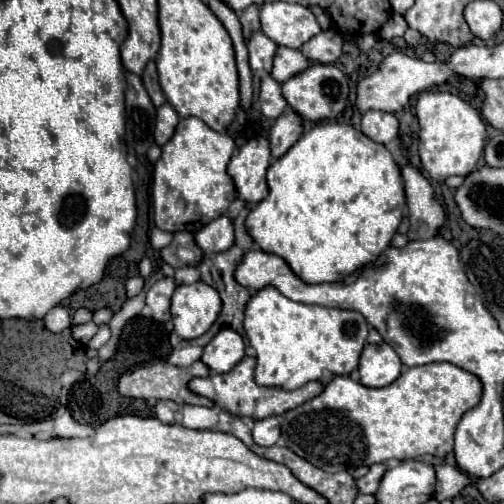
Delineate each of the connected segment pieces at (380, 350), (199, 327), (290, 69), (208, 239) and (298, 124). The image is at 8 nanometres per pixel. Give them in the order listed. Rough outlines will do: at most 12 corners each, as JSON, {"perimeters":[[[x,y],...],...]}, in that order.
{"perimeters":[[[366,343],[358,369],[366,387],[402,373],[388,343]],[[204,281],[176,287],[174,333],[204,335],[222,301]],[[278,47],[270,75],[284,83],[308,69],[308,59],[290,47]],[[214,219],[196,231],[204,255],[228,251],[234,243],[232,219]],[[288,109],[270,129],[272,157],[302,135],[302,117]]]}

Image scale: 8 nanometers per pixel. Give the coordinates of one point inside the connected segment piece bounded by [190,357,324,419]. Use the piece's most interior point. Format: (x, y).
(236, 391)

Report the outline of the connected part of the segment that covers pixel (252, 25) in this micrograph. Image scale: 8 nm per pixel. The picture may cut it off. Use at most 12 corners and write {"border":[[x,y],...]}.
{"border":[[258,5],[246,7],[240,13],[244,39],[248,41],[260,29]]}

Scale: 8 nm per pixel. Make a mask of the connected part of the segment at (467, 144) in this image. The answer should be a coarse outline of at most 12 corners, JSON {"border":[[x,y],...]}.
{"border":[[448,91],[416,101],[420,161],[434,181],[476,169],[488,131]]}

